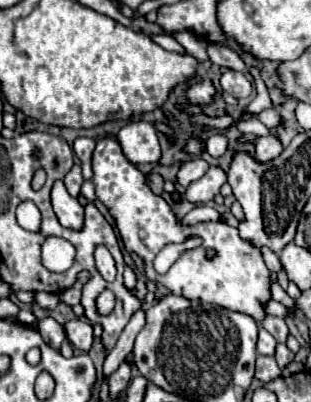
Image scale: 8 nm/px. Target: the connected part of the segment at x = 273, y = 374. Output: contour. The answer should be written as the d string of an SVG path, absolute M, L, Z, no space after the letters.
M263 355L257 357L255 379L263 381L263 383L269 383L269 381L277 379L279 375L281 375L281 369L279 369L279 365L275 363L275 357L263 357Z

